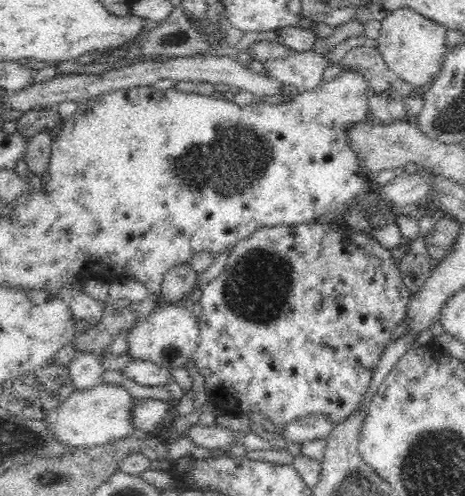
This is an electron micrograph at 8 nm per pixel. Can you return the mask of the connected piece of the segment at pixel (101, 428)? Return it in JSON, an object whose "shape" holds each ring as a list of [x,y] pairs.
{"shape":[[[100,383],[90,389],[74,390],[54,410],[52,420],[47,419],[47,426],[58,444],[66,448],[102,446],[122,439],[135,430],[131,412],[135,399],[124,386],[115,383]]]}

